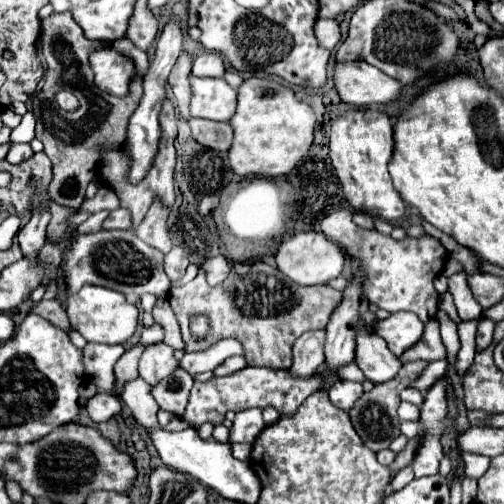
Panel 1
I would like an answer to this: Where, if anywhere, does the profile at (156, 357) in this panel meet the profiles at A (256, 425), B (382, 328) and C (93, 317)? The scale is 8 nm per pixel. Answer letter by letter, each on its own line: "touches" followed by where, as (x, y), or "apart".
A: apart
B: apart
C: apart

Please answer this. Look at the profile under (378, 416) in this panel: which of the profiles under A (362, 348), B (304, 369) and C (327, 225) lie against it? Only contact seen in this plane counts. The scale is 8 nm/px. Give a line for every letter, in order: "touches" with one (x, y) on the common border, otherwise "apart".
A: touches (391, 378)
B: apart
C: touches (415, 361)

